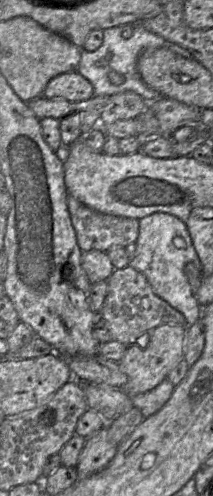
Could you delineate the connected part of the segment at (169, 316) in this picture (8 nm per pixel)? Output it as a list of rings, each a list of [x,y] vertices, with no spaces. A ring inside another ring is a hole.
[[[130,266],[115,269],[107,279],[107,286],[100,318],[105,322],[114,341],[128,346],[136,344],[141,335],[162,324],[186,324],[184,315],[156,295],[146,276]]]

